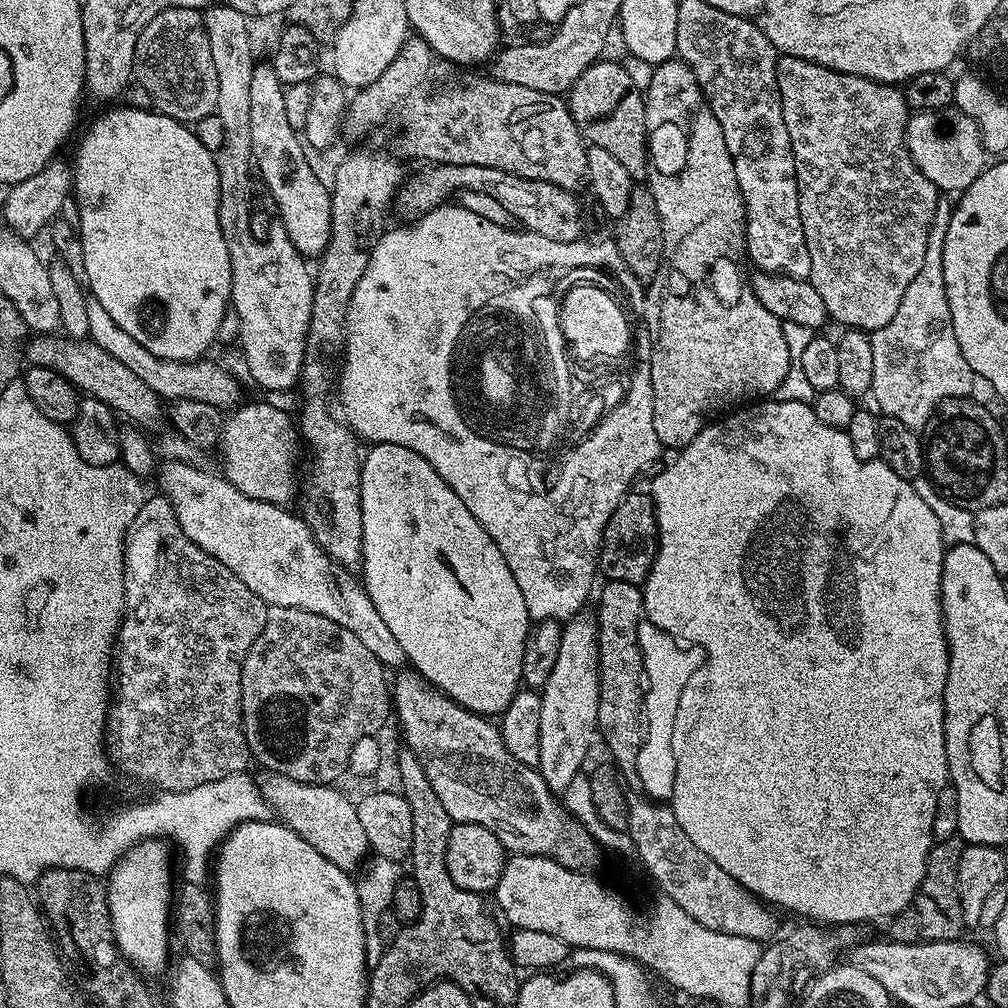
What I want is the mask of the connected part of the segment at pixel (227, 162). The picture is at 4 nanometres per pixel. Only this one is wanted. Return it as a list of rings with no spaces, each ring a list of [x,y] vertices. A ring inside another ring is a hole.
[[[223,2],[213,3],[211,7],[203,9],[204,25],[206,26],[206,38],[210,38],[210,54],[214,58],[214,70],[218,70],[218,102],[216,103],[215,114],[218,118],[222,118],[222,130],[224,131],[224,144],[214,153],[216,165],[218,166],[218,220],[222,226],[222,236],[226,238],[226,246],[230,250],[230,268],[232,270],[232,299],[230,301],[231,311],[238,314],[238,326],[240,327],[240,339],[238,341],[239,351],[243,352],[246,362],[250,368],[252,375],[251,383],[260,388],[265,388],[268,392],[284,392],[287,388],[295,389],[300,383],[300,375],[302,374],[302,366],[304,365],[304,355],[306,354],[306,346],[308,345],[308,331],[310,330],[310,314],[314,306],[314,272],[310,267],[309,261],[301,256],[294,243],[290,240],[283,225],[279,222],[273,223],[270,234],[264,239],[254,238],[254,234],[250,234],[250,214],[254,211],[252,204],[252,180],[254,176],[254,161],[251,152],[250,142],[250,78],[254,59],[252,59],[252,40],[248,37],[249,17],[243,16],[238,10],[234,10],[230,6],[226,6]]]

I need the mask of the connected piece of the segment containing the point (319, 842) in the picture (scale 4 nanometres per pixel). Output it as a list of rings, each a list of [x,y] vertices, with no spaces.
[[[268,774],[265,777],[265,780],[261,779],[258,784],[260,792],[264,796],[265,805],[271,811],[273,808],[280,815],[277,817],[283,823],[294,829],[306,842],[310,842],[310,846],[314,846],[314,850],[318,850],[318,854],[330,858],[330,862],[334,862],[334,866],[338,866],[349,874],[355,873],[355,868],[358,867],[357,869],[359,869],[365,863],[366,857],[364,858],[364,855],[367,854],[368,856],[370,852],[366,830],[362,830],[362,822],[358,822],[356,804],[352,802],[348,804],[347,798],[339,792],[339,787],[326,784],[299,784],[294,778],[275,774]]]

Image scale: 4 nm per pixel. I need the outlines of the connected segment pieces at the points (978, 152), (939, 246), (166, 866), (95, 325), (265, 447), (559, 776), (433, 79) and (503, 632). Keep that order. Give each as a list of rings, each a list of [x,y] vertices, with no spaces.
[[[959,110],[909,115],[904,141],[908,143],[908,153],[918,170],[922,170],[922,174],[926,174],[926,178],[930,178],[936,189],[944,194],[963,192],[980,177],[986,167],[986,153],[978,126]]]
[[[937,199],[930,234],[926,234],[926,259],[918,275],[910,281],[910,286],[906,286],[906,294],[902,294],[902,303],[898,305],[898,314],[894,314],[886,326],[870,336],[874,350],[871,399],[876,399],[883,415],[896,418],[915,430],[922,430],[928,425],[928,419],[943,400],[971,397],[972,383],[978,380],[970,362],[966,362],[962,354],[962,346],[958,346],[958,338],[954,338],[954,322],[950,318],[946,298],[944,243],[953,207],[951,199]]]
[[[160,838],[144,840],[134,845],[106,877],[112,938],[121,956],[125,956],[137,972],[148,978],[169,967],[168,936],[170,940],[170,917],[174,912],[174,864],[168,861],[167,847],[169,845]]]
[[[88,298],[86,313],[89,319],[88,335],[92,343],[102,346],[102,350],[106,350],[106,354],[110,354],[118,362],[122,362],[122,366],[126,366],[131,373],[138,374],[138,378],[142,378],[142,382],[146,382],[146,386],[150,386],[150,390],[154,390],[165,401],[197,400],[198,402],[208,402],[210,406],[224,410],[241,403],[242,384],[215,359],[212,361],[208,360],[209,358],[201,358],[195,362],[189,362],[158,358],[154,354],[150,354],[150,350],[146,350],[146,346],[134,342],[134,338],[130,338],[130,334],[126,334],[126,330],[122,330],[122,326],[118,326],[118,322],[114,322],[114,318],[110,318],[110,314],[106,314],[106,310],[102,310],[102,302]]]
[[[264,400],[258,401],[257,404],[241,403],[232,414],[229,420],[227,417],[223,421],[220,430],[218,453],[220,452],[221,458],[224,459],[222,475],[248,498],[260,499],[262,502],[281,506],[291,505],[291,500],[293,499],[293,503],[298,496],[298,484],[296,488],[297,421],[293,417],[291,420],[278,405],[267,404]]]
[[[579,612],[562,626],[556,663],[540,690],[540,758],[537,770],[555,794],[562,794],[581,768],[599,729],[600,647],[595,615]]]
[[[409,38],[404,43],[404,48],[398,54],[398,58],[394,58],[394,62],[390,62],[390,66],[386,66],[386,70],[382,74],[382,78],[378,78],[370,86],[359,89],[351,97],[350,103],[346,109],[346,132],[352,136],[364,136],[367,132],[372,132],[375,128],[380,128],[384,123],[392,124],[395,120],[400,120],[400,152],[401,157],[409,156],[410,159],[428,160],[429,165],[437,164],[465,164],[466,166],[494,166],[494,170],[506,170],[510,174],[518,174],[522,178],[530,178],[531,180],[541,180],[542,182],[550,182],[554,186],[561,188],[563,192],[575,193],[576,188],[584,188],[588,179],[588,171],[586,170],[586,154],[588,148],[583,136],[580,135],[580,128],[574,122],[572,117],[572,109],[566,103],[563,95],[555,96],[554,94],[542,94],[538,90],[530,90],[527,86],[514,86],[507,84],[501,80],[485,78],[485,80],[472,80],[469,84],[459,84],[456,81],[453,65],[447,60],[436,55],[436,51],[430,47],[424,40],[419,38]]]
[[[373,444],[363,453],[360,466],[360,493],[362,494],[362,585],[368,592],[370,602],[374,602],[374,610],[382,614],[382,622],[390,626],[390,634],[398,638],[398,646],[402,646],[407,663],[433,688],[444,693],[461,707],[485,718],[496,718],[507,710],[516,692],[522,688],[523,650],[530,633],[530,621],[526,610],[526,601],[522,598],[522,590],[518,590],[518,582],[514,582],[514,574],[510,574],[510,566],[506,566],[506,558],[502,558],[502,550],[482,530],[478,518],[466,510],[462,498],[442,482],[442,477],[422,454],[414,454],[414,450],[406,450],[406,446],[393,444]]]

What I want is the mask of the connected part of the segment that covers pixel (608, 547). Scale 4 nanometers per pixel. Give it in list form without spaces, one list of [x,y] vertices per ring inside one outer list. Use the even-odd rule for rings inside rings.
[[[630,490],[620,499],[604,526],[604,533],[600,535],[598,572],[605,581],[617,580],[640,586],[652,569],[658,547],[656,511],[651,495],[647,491],[636,491]]]

